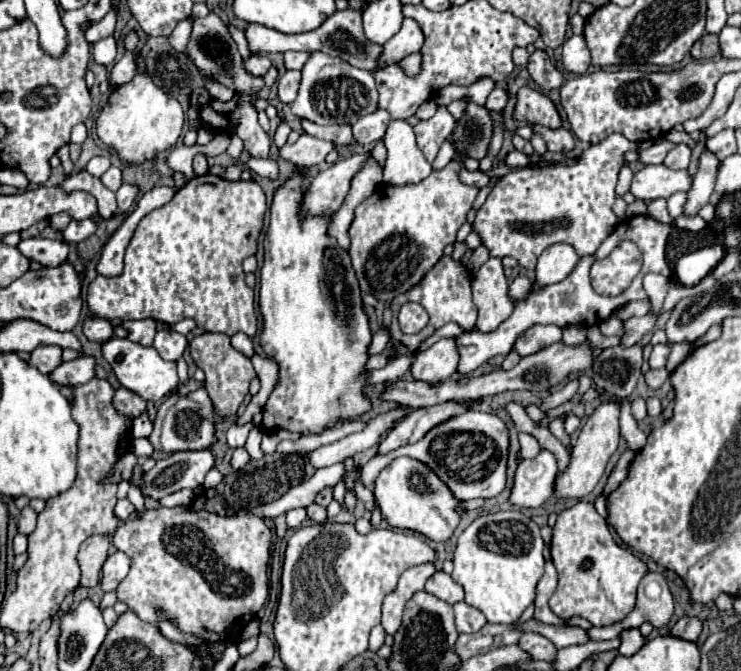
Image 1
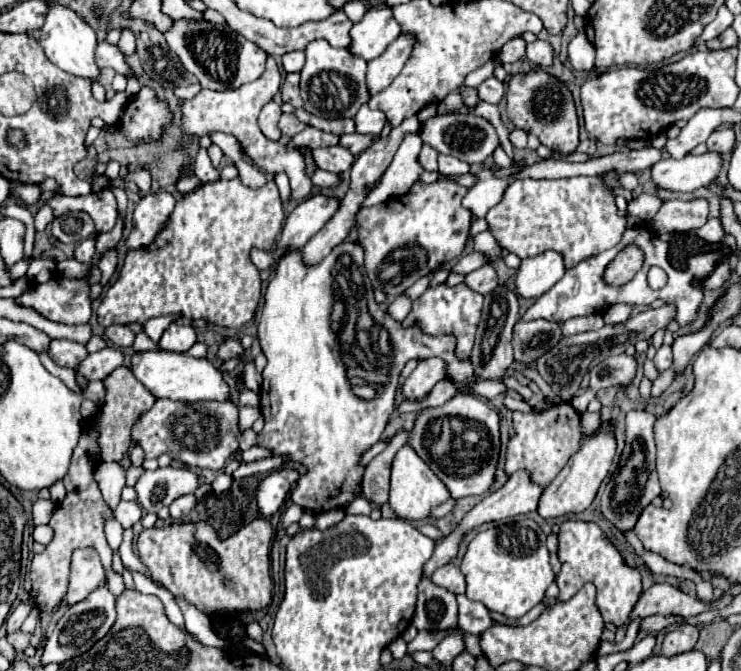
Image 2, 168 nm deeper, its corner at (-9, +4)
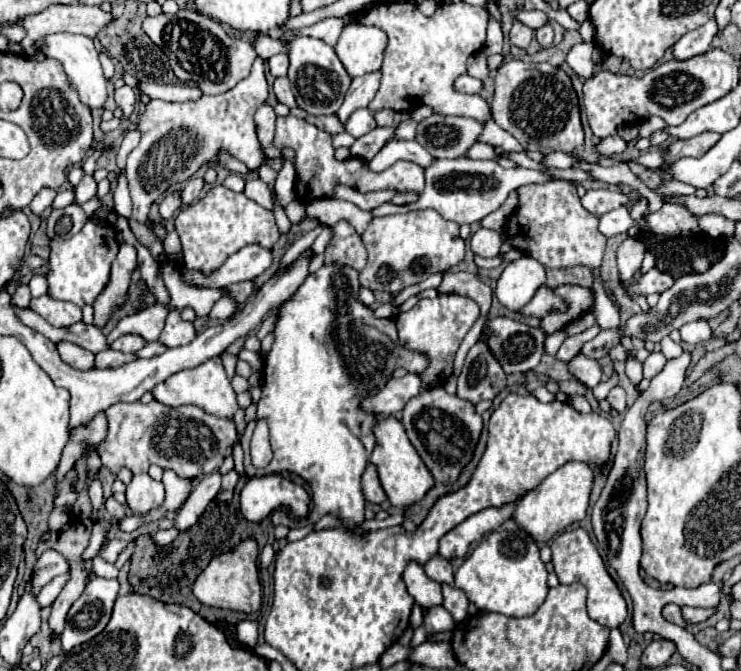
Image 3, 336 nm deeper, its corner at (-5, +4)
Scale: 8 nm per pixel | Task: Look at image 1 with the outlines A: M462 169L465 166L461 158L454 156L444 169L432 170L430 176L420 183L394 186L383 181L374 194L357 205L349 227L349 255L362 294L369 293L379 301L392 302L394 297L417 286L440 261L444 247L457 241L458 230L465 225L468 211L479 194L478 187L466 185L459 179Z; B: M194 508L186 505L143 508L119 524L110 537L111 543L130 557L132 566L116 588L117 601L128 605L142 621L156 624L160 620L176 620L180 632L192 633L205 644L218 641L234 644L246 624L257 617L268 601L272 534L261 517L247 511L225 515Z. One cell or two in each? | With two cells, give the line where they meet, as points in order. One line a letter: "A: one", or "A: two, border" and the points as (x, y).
A: one
B: one

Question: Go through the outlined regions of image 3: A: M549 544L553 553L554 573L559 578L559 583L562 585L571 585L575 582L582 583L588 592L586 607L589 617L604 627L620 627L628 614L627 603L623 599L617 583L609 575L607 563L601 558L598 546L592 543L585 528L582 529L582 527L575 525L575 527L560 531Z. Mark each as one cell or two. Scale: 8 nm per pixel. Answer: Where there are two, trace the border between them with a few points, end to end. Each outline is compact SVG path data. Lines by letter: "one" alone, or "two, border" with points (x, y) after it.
A: one

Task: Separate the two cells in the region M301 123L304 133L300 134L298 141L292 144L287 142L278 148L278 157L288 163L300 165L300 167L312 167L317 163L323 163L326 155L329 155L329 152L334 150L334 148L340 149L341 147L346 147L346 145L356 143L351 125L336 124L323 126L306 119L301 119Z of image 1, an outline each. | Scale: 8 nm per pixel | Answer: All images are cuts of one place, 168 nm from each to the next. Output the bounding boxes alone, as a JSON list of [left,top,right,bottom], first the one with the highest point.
[[301,119,356,149],[278,132,336,168]]

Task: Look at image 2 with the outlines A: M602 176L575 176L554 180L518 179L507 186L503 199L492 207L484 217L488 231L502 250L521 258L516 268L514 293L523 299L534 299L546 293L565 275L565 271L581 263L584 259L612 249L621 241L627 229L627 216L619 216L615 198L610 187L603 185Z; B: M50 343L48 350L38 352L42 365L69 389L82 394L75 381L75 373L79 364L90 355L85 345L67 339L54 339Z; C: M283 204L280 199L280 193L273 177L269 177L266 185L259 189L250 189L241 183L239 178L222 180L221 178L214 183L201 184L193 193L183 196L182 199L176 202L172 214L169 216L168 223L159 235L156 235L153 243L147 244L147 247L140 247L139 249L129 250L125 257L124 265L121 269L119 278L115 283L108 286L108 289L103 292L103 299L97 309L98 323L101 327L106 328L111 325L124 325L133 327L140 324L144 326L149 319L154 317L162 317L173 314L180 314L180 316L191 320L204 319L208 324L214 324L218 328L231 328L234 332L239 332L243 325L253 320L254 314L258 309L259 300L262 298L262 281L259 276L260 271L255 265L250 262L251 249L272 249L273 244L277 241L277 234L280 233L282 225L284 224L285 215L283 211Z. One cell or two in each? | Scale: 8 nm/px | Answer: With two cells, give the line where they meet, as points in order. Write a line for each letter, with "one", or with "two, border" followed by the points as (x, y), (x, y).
A: two, border (521, 259), (550, 249), (556, 251), (562, 257), (562, 263), (566, 269)
B: two, border (48, 350), (48, 355), (55, 362), (62, 367), (75, 370)
C: one

